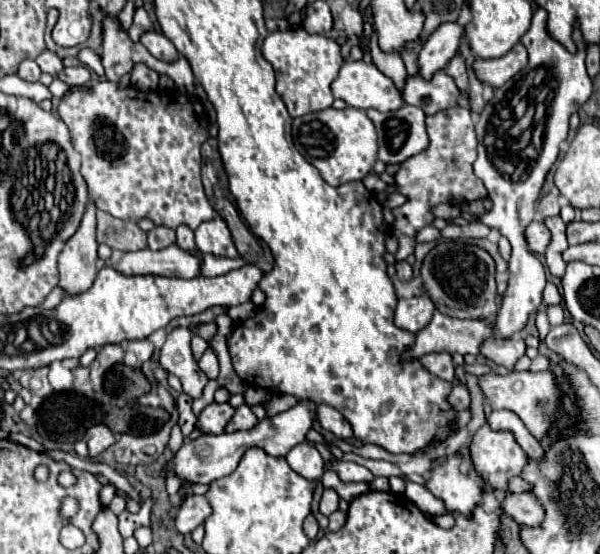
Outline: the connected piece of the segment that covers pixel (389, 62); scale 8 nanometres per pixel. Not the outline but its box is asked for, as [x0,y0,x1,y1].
[371,32,407,90]

